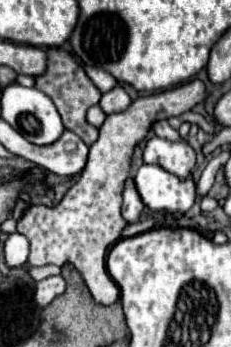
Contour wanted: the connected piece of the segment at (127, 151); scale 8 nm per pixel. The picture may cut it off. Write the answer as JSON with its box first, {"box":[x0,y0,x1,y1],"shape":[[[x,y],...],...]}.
{"box":[17,80,203,306],"shape":[[[193,80],[159,94],[139,96],[129,104],[127,110],[109,114],[103,126],[99,128],[99,140],[91,146],[85,170],[63,196],[63,200],[53,208],[45,204],[33,204],[19,218],[17,232],[23,234],[31,244],[29,264],[35,268],[47,264],[73,264],[81,272],[95,302],[103,306],[115,304],[121,292],[117,290],[113,278],[109,278],[105,256],[109,246],[121,238],[121,230],[127,226],[127,222],[121,216],[121,190],[125,190],[125,178],[129,178],[131,172],[135,146],[139,146],[139,142],[145,140],[145,136],[153,128],[153,122],[171,116],[181,116],[183,112],[199,104],[203,98],[203,82]]]}

